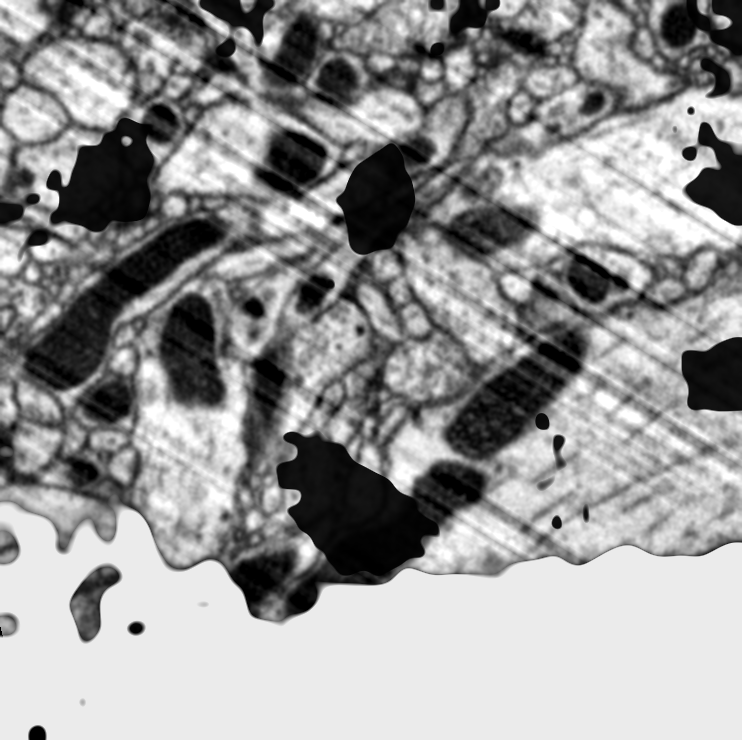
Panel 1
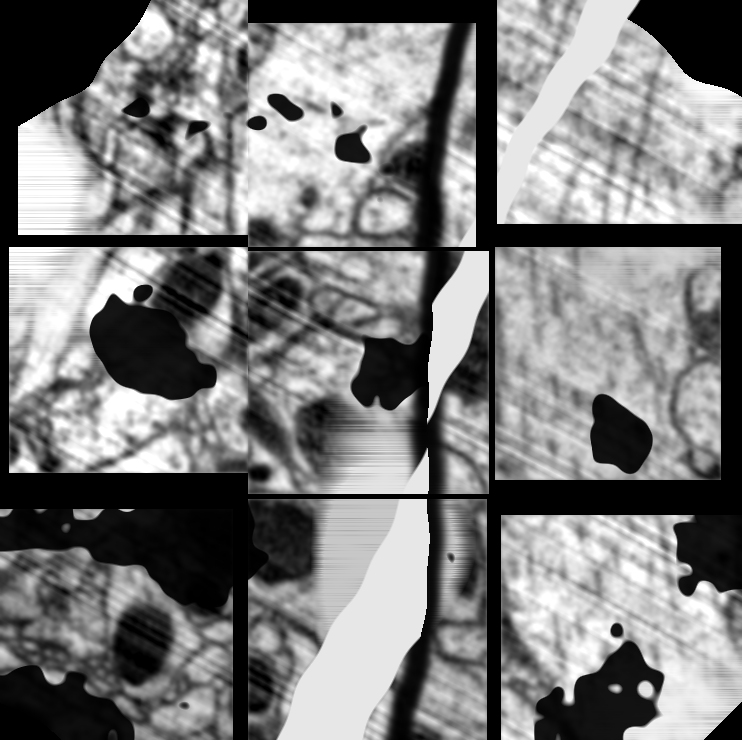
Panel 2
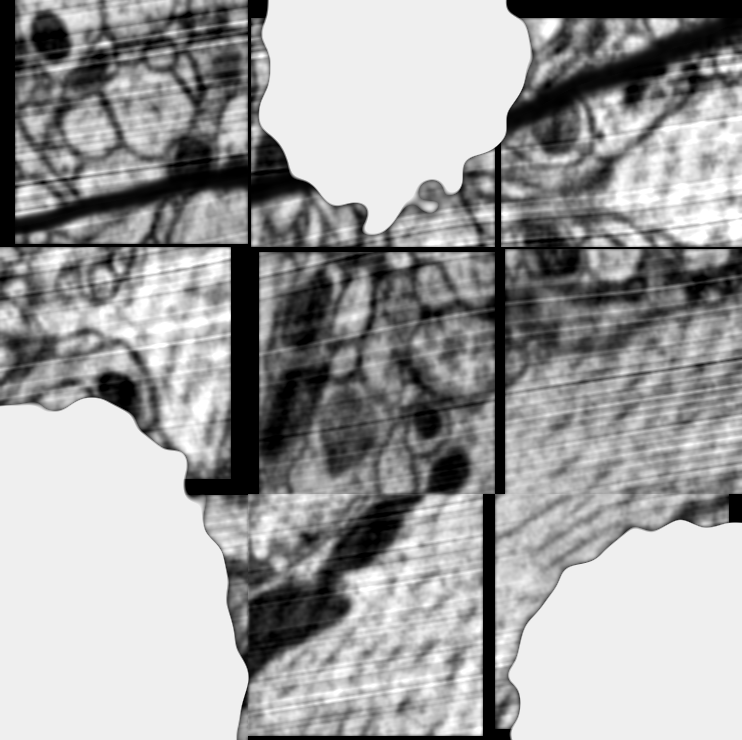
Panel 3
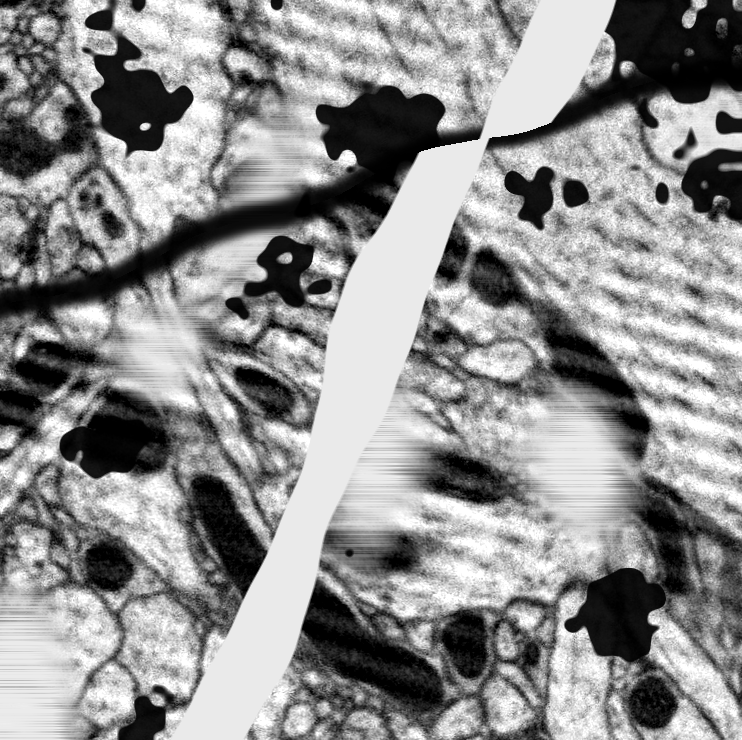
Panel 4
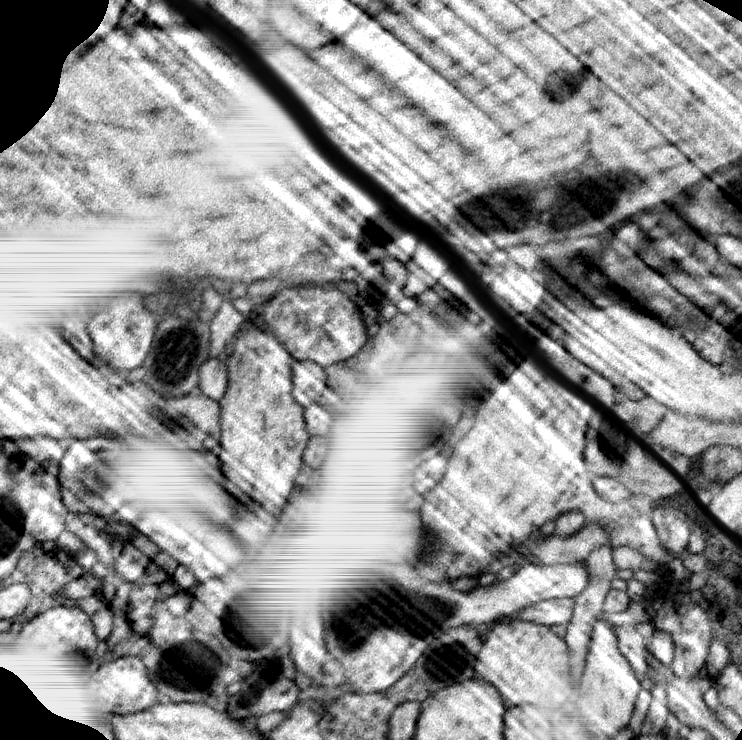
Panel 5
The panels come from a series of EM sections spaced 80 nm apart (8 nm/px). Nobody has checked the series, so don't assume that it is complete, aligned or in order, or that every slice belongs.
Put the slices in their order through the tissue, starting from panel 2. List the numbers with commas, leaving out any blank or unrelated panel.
2, 1, 4, 5, 3

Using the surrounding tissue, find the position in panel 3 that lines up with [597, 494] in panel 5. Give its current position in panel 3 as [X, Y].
[94, 328]

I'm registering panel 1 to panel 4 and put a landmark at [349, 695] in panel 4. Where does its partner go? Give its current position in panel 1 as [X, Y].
[62, 292]

